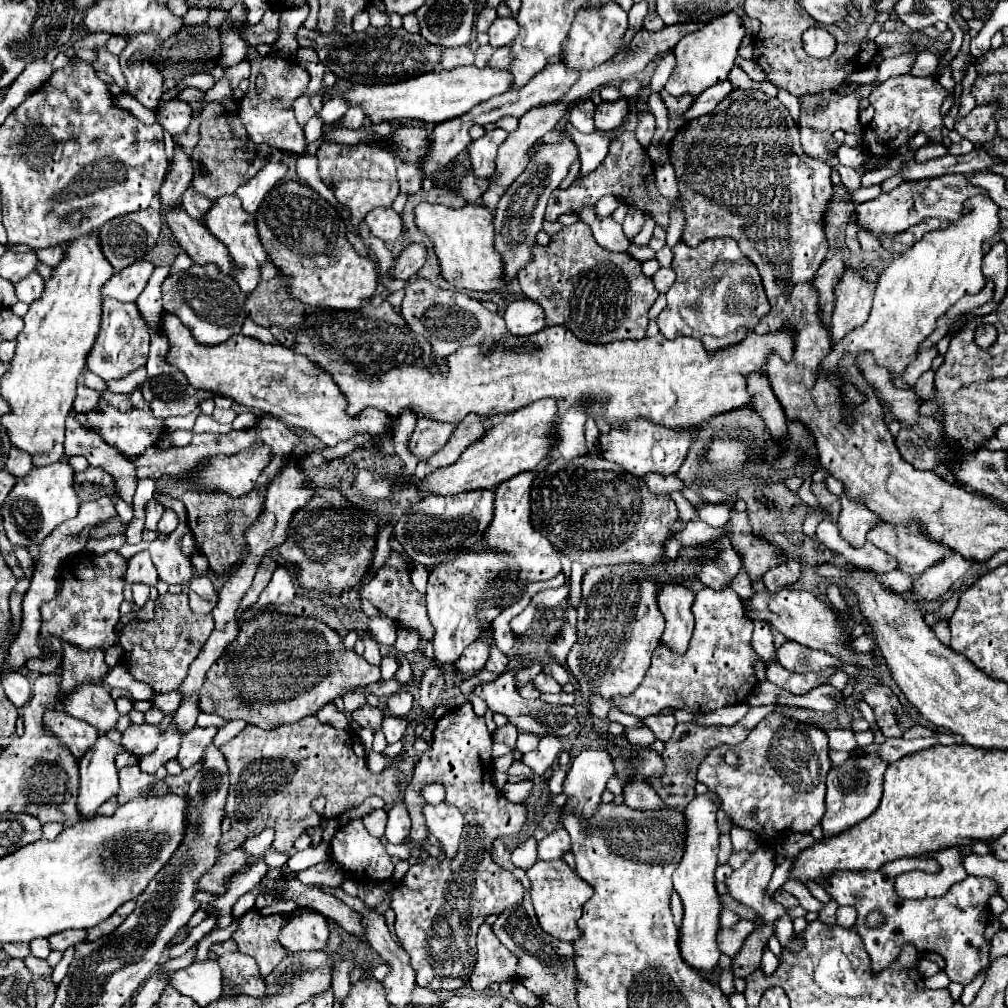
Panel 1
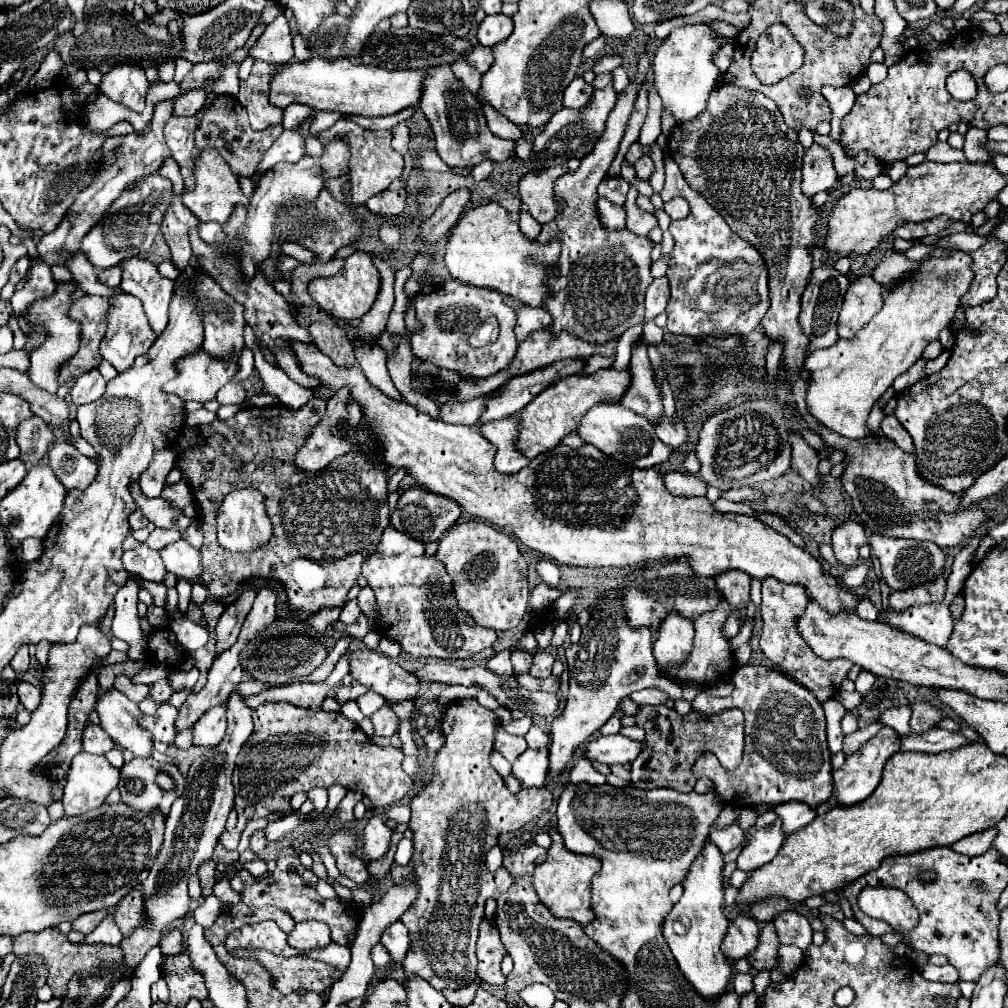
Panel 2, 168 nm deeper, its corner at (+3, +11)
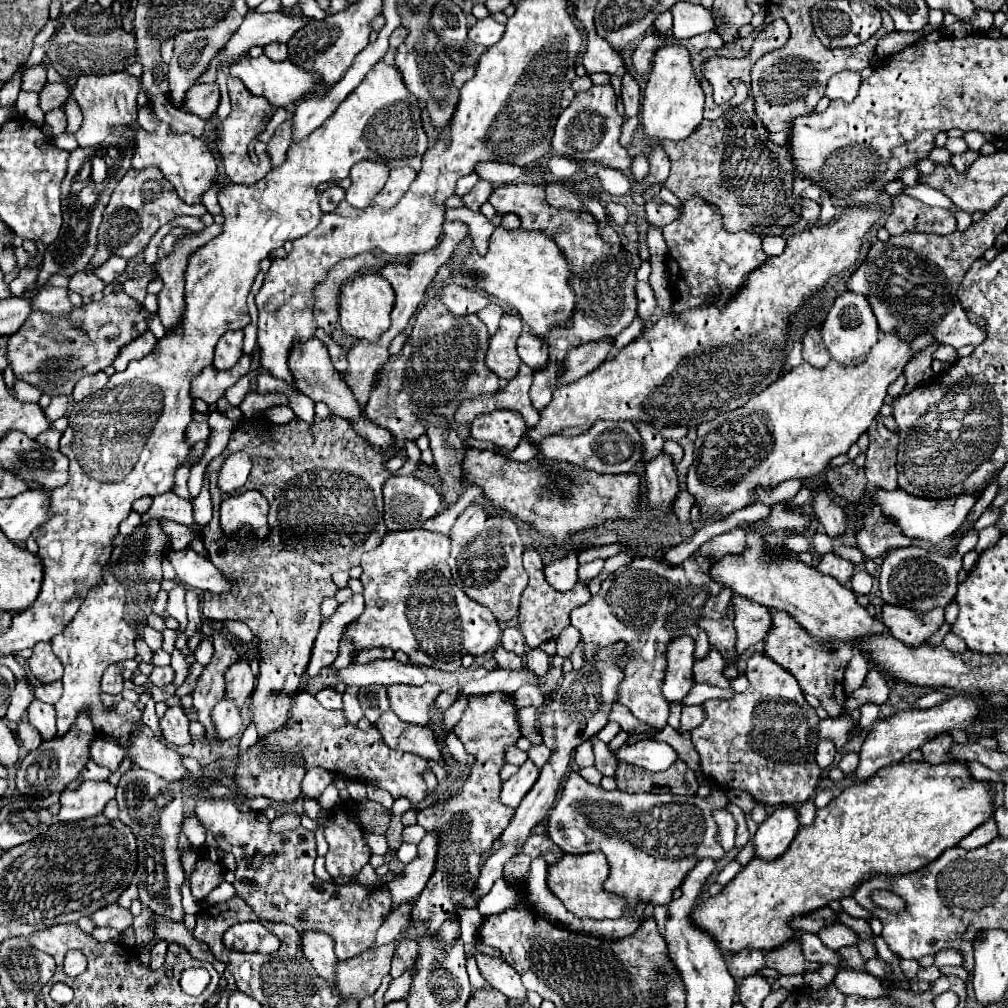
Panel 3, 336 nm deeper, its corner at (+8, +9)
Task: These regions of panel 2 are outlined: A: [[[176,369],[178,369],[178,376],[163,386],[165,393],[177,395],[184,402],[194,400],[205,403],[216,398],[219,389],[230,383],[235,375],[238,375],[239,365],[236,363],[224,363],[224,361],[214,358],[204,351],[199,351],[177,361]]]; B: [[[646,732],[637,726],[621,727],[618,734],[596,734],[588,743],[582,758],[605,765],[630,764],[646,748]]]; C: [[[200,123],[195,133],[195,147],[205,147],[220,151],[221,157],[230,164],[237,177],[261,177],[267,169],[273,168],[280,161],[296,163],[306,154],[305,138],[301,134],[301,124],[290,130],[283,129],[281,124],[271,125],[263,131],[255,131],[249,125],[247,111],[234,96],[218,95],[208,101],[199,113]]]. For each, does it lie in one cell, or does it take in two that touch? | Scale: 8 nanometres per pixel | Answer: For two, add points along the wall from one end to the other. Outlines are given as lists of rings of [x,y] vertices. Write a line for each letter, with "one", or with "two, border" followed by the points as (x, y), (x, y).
A: one
B: two, border (619, 733), (632, 739), (644, 741)
C: two, border (283, 129), (264, 152), (254, 171), (255, 177)

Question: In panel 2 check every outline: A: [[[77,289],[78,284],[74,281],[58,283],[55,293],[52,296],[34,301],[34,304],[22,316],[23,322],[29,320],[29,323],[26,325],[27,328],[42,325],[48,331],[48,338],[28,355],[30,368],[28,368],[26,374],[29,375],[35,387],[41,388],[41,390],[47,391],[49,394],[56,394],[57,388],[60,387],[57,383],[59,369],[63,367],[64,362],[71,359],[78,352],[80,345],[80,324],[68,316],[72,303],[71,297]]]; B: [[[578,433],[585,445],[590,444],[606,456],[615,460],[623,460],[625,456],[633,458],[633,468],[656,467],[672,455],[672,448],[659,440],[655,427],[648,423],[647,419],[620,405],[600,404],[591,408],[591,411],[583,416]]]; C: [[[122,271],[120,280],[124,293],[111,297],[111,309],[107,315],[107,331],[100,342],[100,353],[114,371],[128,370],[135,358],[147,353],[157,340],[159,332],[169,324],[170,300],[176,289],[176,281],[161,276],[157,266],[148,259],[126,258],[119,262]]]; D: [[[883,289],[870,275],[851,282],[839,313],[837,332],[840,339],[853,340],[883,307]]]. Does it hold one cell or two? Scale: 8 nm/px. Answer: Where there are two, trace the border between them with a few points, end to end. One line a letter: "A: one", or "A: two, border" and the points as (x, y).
A: one
B: one
C: two, border (124, 293), (131, 293), (140, 301), (148, 324), (158, 332)
D: one

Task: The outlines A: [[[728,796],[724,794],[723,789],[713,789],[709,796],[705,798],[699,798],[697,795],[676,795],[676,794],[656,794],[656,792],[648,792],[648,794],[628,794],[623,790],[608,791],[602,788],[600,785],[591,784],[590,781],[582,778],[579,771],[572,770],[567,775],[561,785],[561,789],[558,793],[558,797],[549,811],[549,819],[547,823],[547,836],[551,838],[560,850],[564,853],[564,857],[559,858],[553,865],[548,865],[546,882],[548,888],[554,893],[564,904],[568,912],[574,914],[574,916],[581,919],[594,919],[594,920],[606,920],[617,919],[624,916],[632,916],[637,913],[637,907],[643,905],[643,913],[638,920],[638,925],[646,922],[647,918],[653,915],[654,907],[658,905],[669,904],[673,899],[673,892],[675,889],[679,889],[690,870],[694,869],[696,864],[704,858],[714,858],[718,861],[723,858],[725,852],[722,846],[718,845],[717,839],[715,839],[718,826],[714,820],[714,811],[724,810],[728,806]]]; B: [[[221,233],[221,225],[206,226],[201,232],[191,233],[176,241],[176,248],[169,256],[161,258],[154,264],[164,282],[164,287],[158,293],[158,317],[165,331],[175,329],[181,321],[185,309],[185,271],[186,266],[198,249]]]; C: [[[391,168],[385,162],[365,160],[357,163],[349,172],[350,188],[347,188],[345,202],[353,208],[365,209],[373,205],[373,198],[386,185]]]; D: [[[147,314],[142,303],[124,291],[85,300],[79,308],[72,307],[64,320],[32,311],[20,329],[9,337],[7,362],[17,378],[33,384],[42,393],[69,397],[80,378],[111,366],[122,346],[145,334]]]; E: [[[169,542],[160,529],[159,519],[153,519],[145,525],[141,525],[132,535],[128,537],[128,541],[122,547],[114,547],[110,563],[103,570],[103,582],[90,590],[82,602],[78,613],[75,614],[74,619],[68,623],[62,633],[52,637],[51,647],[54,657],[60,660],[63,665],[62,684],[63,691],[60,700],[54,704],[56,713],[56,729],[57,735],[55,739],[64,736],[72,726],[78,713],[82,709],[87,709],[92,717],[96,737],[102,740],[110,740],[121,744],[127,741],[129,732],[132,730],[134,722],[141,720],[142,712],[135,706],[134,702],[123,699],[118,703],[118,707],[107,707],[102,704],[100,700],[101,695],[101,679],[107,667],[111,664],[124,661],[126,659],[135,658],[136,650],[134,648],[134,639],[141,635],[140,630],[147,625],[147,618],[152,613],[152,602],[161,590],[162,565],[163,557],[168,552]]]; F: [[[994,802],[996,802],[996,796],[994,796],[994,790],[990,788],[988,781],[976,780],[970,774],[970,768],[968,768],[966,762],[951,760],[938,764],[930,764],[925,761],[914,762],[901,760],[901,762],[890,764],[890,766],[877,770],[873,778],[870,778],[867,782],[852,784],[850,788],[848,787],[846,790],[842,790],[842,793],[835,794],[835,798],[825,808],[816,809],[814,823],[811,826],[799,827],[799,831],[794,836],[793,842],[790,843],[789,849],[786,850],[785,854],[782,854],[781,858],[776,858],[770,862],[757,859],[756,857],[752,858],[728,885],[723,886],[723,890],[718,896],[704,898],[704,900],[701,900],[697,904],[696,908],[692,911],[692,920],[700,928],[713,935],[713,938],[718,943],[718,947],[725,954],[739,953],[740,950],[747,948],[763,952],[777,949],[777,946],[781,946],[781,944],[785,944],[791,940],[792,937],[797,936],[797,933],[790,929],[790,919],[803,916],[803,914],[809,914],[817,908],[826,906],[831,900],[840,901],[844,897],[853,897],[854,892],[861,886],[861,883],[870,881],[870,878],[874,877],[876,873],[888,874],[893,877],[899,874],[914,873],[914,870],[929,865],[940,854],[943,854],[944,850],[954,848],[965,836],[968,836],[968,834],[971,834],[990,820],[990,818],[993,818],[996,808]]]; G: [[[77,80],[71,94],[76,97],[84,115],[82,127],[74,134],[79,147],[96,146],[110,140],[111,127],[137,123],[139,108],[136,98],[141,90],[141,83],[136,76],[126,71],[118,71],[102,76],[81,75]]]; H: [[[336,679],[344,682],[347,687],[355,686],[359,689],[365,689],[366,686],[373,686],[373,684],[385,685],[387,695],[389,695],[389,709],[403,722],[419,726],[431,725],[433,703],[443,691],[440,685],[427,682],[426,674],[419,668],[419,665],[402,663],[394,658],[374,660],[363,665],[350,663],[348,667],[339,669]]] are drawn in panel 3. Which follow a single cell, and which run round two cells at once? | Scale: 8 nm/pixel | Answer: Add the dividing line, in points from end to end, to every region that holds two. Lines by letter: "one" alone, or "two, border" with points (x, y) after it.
A: two, border (564, 853), (599, 851), (605, 857), (608, 873), (602, 888), (624, 900), (623, 914)
B: one
C: one
D: one
E: one
F: one
G: one
H: two, border (426, 682), (421, 685), (393, 683), (385, 686)

